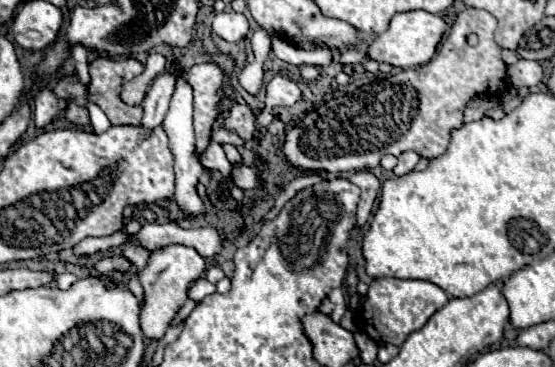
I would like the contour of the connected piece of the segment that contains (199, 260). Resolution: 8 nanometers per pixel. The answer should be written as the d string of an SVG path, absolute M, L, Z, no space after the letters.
M167 246L161 252L151 252L147 268L139 274L143 286L141 304L141 330L149 340L161 340L187 300L187 290L193 280L205 272L205 258L187 246Z

